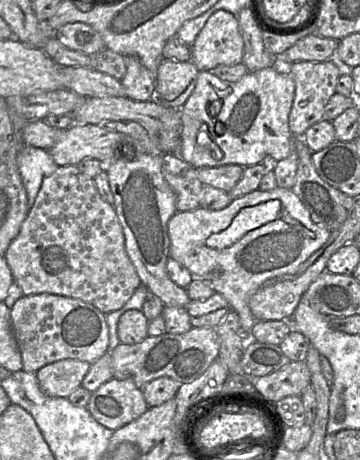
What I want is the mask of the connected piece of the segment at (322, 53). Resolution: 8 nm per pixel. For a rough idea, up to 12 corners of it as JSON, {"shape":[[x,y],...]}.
{"shape":[[311,34],[277,59],[286,62],[327,61],[339,41]]}

